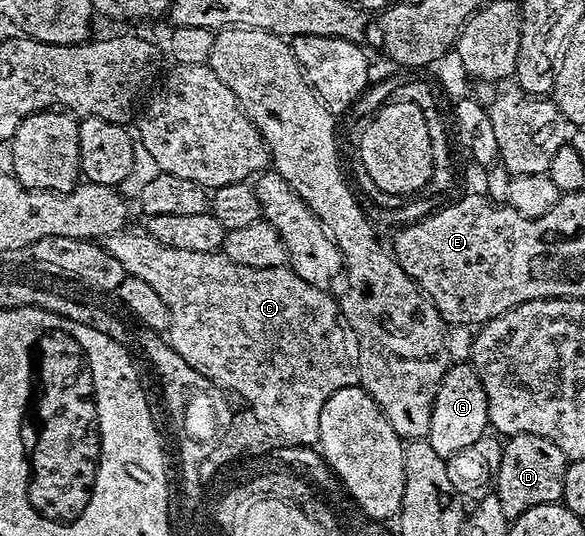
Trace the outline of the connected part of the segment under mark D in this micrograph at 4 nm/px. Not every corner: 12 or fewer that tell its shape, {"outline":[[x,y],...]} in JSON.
{"outline":[[513,435],[496,493],[507,519],[561,503],[566,453]]}

